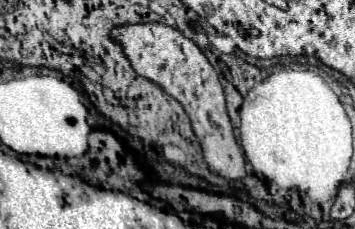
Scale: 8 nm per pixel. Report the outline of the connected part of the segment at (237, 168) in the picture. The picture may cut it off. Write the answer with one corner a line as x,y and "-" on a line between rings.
142,23
114,29
114,39
124,47
134,71
154,83
158,83
168,95
172,95
188,113
192,129
202,145
204,159
210,171
226,179
246,177
244,153
234,139
234,127
226,113
224,89
220,85
216,69
210,65
206,55
186,39
178,29
166,23

